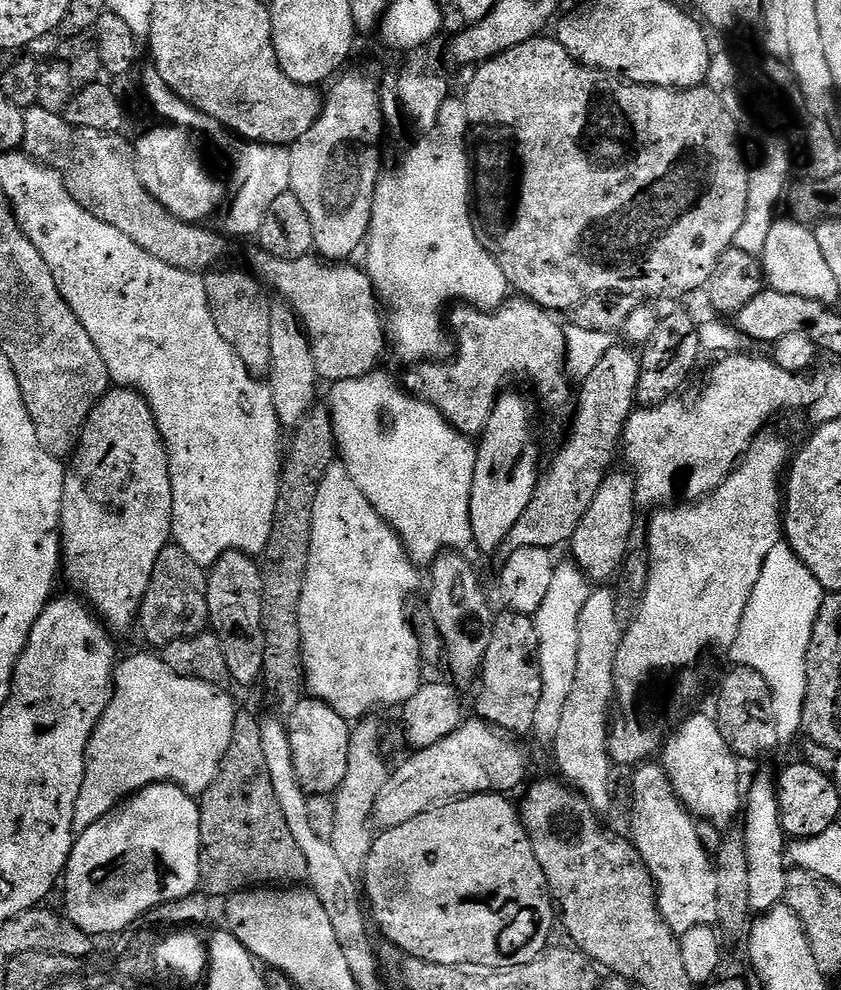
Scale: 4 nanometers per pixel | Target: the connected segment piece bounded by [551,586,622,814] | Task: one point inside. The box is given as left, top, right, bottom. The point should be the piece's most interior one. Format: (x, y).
(581, 746)

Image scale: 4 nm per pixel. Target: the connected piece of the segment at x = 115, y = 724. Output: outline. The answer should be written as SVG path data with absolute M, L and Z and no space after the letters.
M148 652L119 661L112 697L86 746L81 789L78 802L74 802L73 833L79 834L94 826L98 818L114 811L121 800L151 784L176 784L192 797L199 797L215 778L226 750L230 750L238 705L217 685L174 674L159 655Z

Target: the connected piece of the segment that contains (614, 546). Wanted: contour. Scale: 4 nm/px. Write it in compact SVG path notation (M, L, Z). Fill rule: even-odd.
M613 470L608 473L598 494L594 494L594 502L590 502L590 510L586 510L582 522L578 522L578 530L574 530L570 541L570 549L576 555L573 556L575 563L592 582L611 581L619 573L624 557L633 547L632 531L636 528L636 516L632 511L638 508L636 477L625 472Z

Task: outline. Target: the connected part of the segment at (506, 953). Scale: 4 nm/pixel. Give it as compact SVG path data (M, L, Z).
M483 792L477 796L461 796L459 800L449 800L437 804L435 808L426 810L410 822L402 822L402 826L383 829L373 839L372 849L366 858L366 866L362 873L362 892L366 897L367 907L370 909L370 920L373 925L380 927L380 932L396 948L401 948L405 957L413 960L425 960L431 964L442 966L494 966L495 968L509 968L522 966L526 962L534 962L549 947L552 927L558 924L558 913L552 896L548 892L546 874L542 874L542 866L538 866L538 858L534 854L532 839L520 820L520 814L515 803L511 804L507 795L498 792Z

